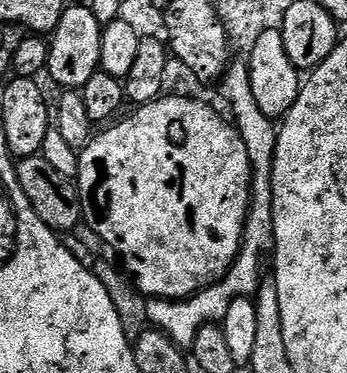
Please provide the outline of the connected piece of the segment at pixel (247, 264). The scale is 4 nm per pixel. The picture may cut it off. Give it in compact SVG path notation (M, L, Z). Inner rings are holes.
M233 61L225 70L224 77L220 79L218 89L220 89L221 96L228 101L229 108L232 109L231 121L242 136L242 144L246 144L246 156L250 156L252 192L248 199L248 215L244 221L244 239L240 241L240 251L235 264L228 271L228 275L190 298L179 300L148 298L149 323L155 329L161 330L175 346L185 352L191 351L194 340L203 326L223 323L226 308L230 308L230 304L234 304L234 300L252 298L255 295L260 288L262 275L265 273L265 271L263 272L264 261L267 258L269 261L276 241L274 236L274 188L272 187L276 151L272 149L272 128L251 130L248 127L252 118L263 119L264 113L262 108L258 108L258 100L254 100L254 92L250 88L250 72L247 61Z

